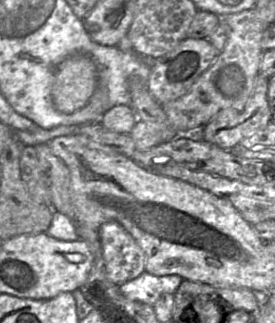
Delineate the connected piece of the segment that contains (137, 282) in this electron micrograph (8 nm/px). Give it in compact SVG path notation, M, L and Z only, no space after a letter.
M145 270L137 278L127 281L119 287L126 298L154 305L162 294L174 294L183 280L177 274L156 276Z

